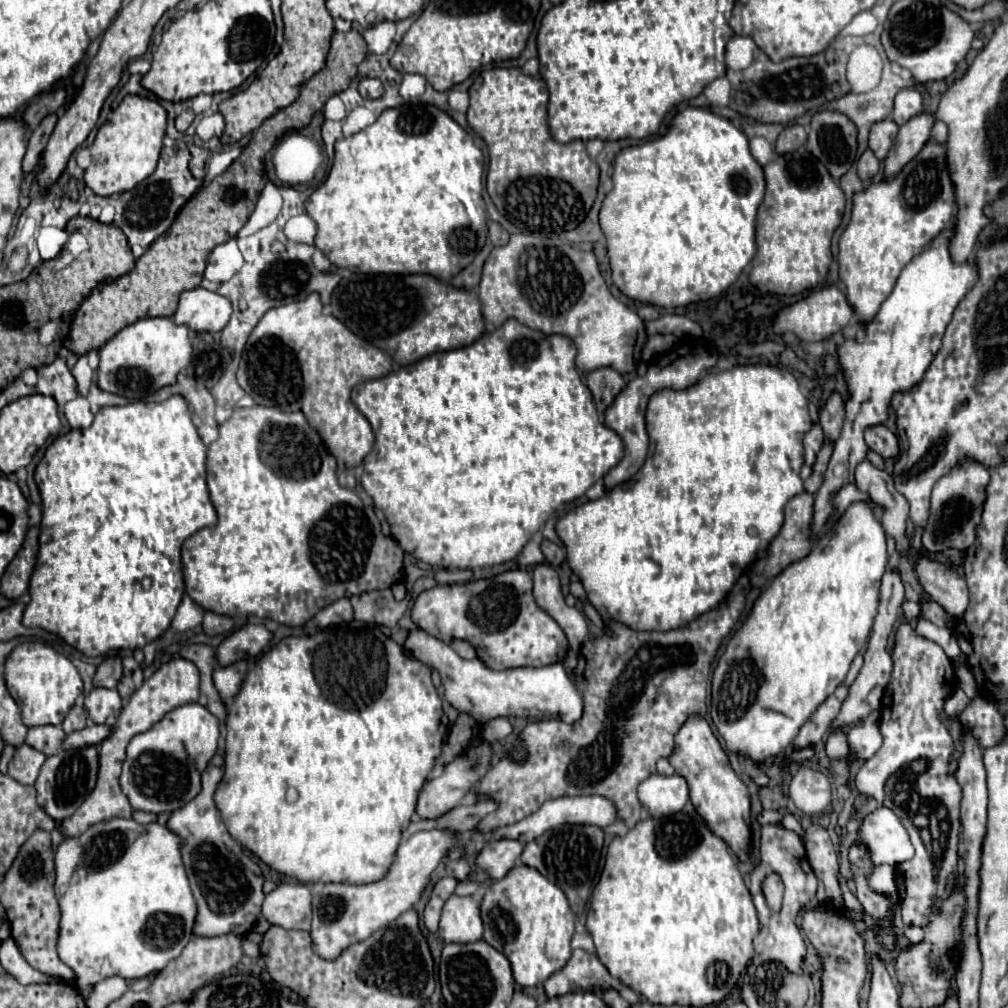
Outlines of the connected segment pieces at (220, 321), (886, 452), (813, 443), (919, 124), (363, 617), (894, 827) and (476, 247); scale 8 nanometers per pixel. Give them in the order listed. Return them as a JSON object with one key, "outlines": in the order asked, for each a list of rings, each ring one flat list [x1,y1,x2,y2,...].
{"outlines":[[[195,287,183,291,179,297,179,307,173,319,179,325,187,325,199,333,217,333,221,331,231,317,231,301,215,291]],[[885,425,869,427,865,431,865,441,867,441,869,449,879,453,883,459,895,461,897,455,899,455,899,441,897,441,897,437]],[[815,423,815,425,811,427,811,431,805,433,803,445,805,445,805,463,807,463,807,465,813,465,815,457,817,457,817,451,819,451,819,447,823,445,823,439,825,439,825,433,823,433,823,429,821,429,819,423]],[[923,111,899,127,893,147,885,159,885,177,893,177,893,173,899,173,903,165,907,165,921,151,925,141,929,141,933,123,935,115]],[[385,589,385,591,361,593,357,597,351,597,351,605,355,609,357,621,395,627,397,621,407,611,409,601,407,599,395,601,393,595,391,595,391,589]],[[879,807,863,819,859,839,869,849,875,865,899,865,913,857,907,829,889,807]],[[421,103,387,109,373,125,337,141,329,179,305,201,307,215,317,223,315,247,323,251,335,267,345,267,353,273,429,273,441,281,449,281,471,265,485,245,487,215,481,196,482,179,481,149,445,111]]]}

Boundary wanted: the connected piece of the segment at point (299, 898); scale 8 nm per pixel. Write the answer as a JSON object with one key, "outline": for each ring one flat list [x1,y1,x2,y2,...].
{"outline":[[283,883,263,901,263,917,285,929,311,929,311,891,301,883]]}

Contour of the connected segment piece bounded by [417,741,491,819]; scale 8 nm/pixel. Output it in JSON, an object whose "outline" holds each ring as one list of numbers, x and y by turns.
{"outline":[[479,741,479,745,469,747,463,755,455,757,449,765,445,765,445,771,441,773,441,777,427,781,425,787,421,789,419,803,417,803,417,815,421,819,439,819,445,813,449,813,453,807,459,805,459,801,467,795,467,791,473,785,477,785,477,781,489,771,489,767,491,767,489,761,491,761,491,747,485,741]]}

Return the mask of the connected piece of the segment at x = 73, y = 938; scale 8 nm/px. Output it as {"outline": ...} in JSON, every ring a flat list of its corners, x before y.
{"outline":[[109,819,91,825,79,837,65,839,55,853,55,863,69,863,67,871,63,865,55,865,57,883,63,883,63,873,77,869,77,883,59,895,61,905,61,933,57,953,77,973,77,987,87,997,93,985,105,977,121,975,125,979,143,979,165,969,177,959,183,947,191,939,193,923,197,917,197,901,191,893,189,879,181,859,181,837,169,831,157,821,141,825,133,819]]}

